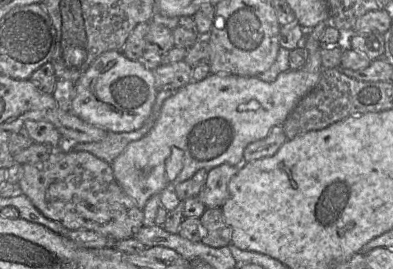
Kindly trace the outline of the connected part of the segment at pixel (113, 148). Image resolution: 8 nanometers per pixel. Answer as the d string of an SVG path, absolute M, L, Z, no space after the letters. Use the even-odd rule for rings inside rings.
M163 90L157 92L150 116L143 126L135 131L123 133L108 132L101 141L90 143L62 142L61 138L58 148L63 152L89 152L95 157L111 164L129 143L141 139L152 129L160 115L163 102L171 97L176 91L177 90Z

